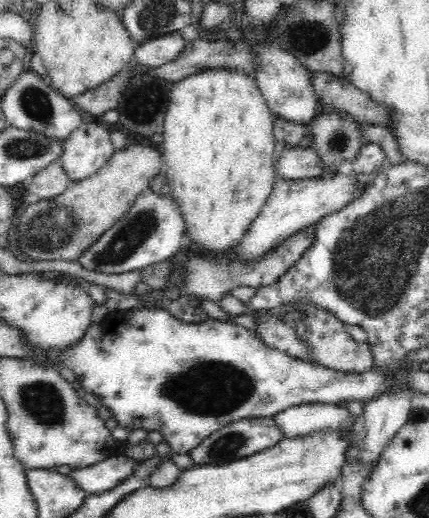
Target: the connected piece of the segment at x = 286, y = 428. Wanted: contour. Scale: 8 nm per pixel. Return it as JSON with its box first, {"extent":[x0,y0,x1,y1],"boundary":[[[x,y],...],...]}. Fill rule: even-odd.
{"extent":[272,403,356,439],"boundary":[[[313,403],[290,406],[272,417],[280,424],[284,438],[289,439],[307,436],[310,432],[321,432],[325,427],[340,432],[352,430],[356,422],[355,416],[341,404]]]}

